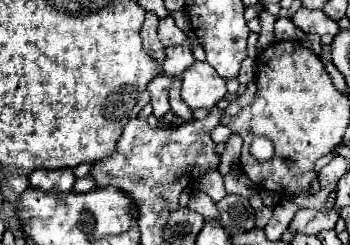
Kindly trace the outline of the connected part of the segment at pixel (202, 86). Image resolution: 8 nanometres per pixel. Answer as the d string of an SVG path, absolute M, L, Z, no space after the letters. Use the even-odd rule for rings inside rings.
M195 62L183 72L181 96L189 108L213 108L225 94L225 80L207 62Z

